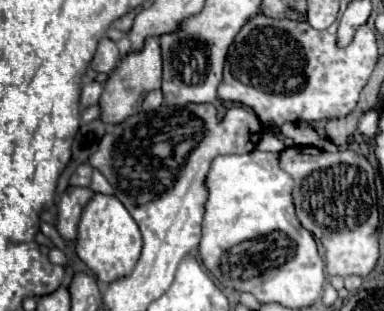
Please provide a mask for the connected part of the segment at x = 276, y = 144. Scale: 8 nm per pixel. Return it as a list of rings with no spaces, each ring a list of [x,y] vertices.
[[[264,134],[262,138],[260,138],[260,142],[258,142],[258,148],[262,148],[262,150],[274,150],[274,152],[282,152],[286,146],[282,144],[282,140],[278,140],[276,136],[272,136],[272,134]]]

